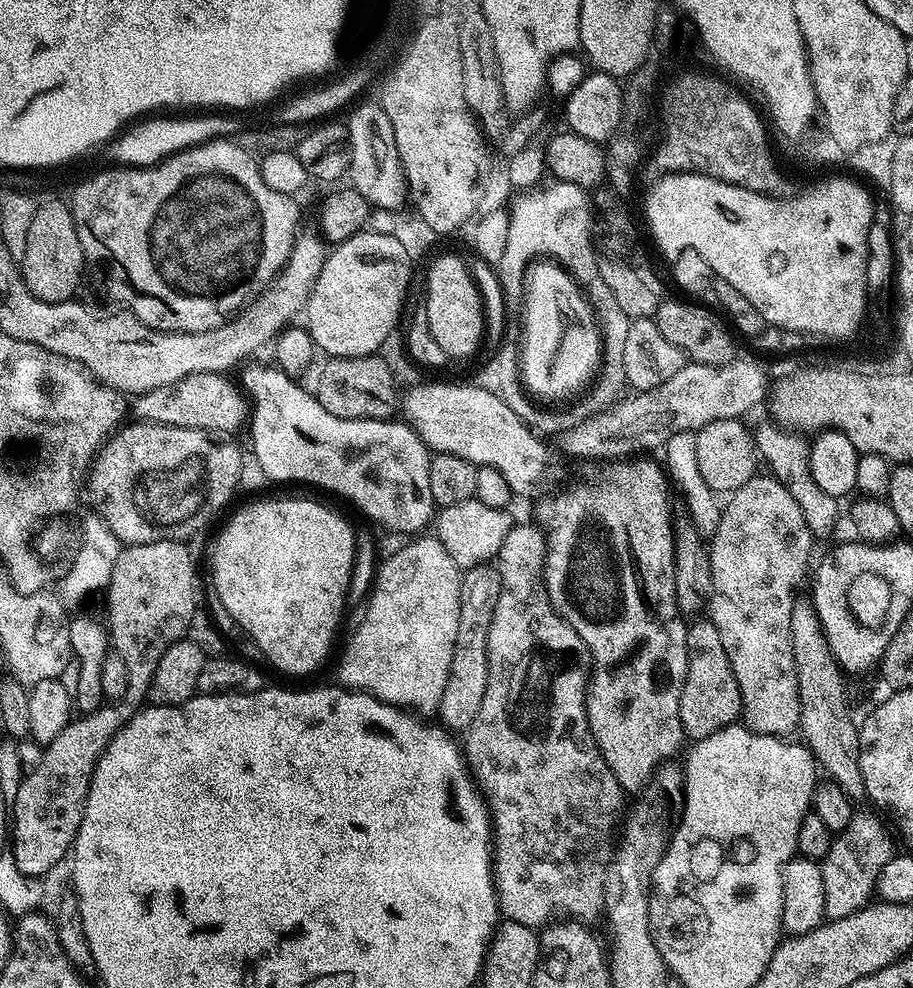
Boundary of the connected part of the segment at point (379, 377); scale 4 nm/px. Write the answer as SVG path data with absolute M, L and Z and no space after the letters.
M373 354L363 358L345 358L333 356L325 359L320 369L317 367L316 400L330 414L347 420L387 420L398 408L398 392L392 381L392 372L380 361L379 355Z

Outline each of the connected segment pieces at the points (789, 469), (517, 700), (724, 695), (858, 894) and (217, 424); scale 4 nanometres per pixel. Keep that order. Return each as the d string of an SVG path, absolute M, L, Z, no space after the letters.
M775 423L755 425L754 439L759 459L768 463L767 471L779 484L786 484L790 490L790 498L798 502L798 510L802 510L802 518L806 518L806 526L813 537L828 536L836 528L836 519L840 516L837 497L826 494L818 482L814 482L814 474L810 474L808 461L809 441L803 435L790 430L783 430Z
M532 522L529 524L513 523L510 534L506 534L506 542L502 542L500 553L494 558L494 566L500 575L500 593L498 602L494 606L494 616L488 627L488 685L486 694L482 694L482 706L478 706L478 714L463 737L465 740L464 744L462 740L462 755L490 813L490 836L494 841L492 882L496 885L499 915L505 921L513 920L522 926L536 930L547 925L555 917L552 916L555 912L568 912L564 914L571 914L576 918L599 917L603 913L606 870L612 861L614 841L618 836L618 821L622 816L620 807L624 804L626 793L621 788L618 778L614 778L614 770L606 766L606 758L602 758L590 734L588 715L584 705L590 679L588 647L582 642L582 638L578 638L578 634L574 634L572 627L552 609L552 603L548 601L548 592L544 589L543 577L544 536L539 527Z
M707 618L693 620L696 621L688 624L686 634L688 669L686 682L682 686L680 717L685 737L695 742L737 723L741 719L744 707L742 694L738 690L738 678L734 678L734 670L730 670L730 658L726 658L722 637L718 635L714 622Z
M857 811L853 814L848 825L833 835L830 850L820 864L826 890L825 917L828 920L846 918L866 907L873 899L882 868L886 862L890 862L893 854L892 836L888 833L887 826L868 812Z
M222 372L190 374L170 382L170 386L158 386L158 390L141 392L135 397L135 419L140 422L178 426L179 428L200 428L209 434L236 432L245 427L250 416L250 404L241 385L232 381L231 375Z

